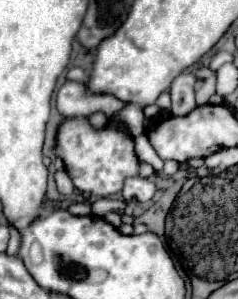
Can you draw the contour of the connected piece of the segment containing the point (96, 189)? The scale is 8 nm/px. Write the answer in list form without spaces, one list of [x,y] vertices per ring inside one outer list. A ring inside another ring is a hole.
[[[87,117],[65,119],[57,129],[55,155],[63,159],[65,171],[71,177],[75,189],[97,197],[115,195],[117,191],[123,189],[123,181],[127,177],[139,175],[139,159],[135,153],[133,137],[115,121],[109,121],[105,127],[95,129]]]

